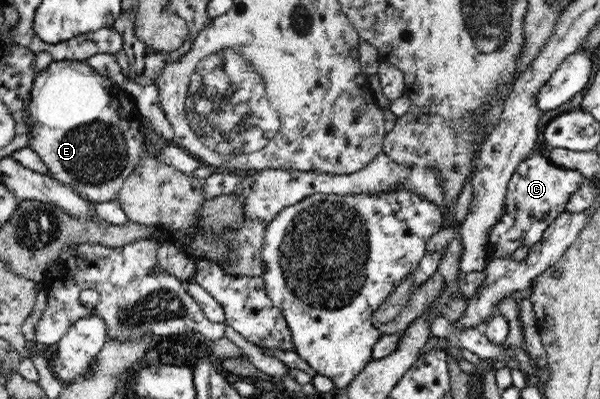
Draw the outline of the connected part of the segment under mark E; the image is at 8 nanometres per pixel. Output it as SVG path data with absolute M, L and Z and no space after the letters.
M55 61L37 72L28 105L32 132L28 145L49 168L49 175L73 188L81 199L94 203L117 200L123 181L141 161L142 115L133 98L117 83L99 75L85 62Z

